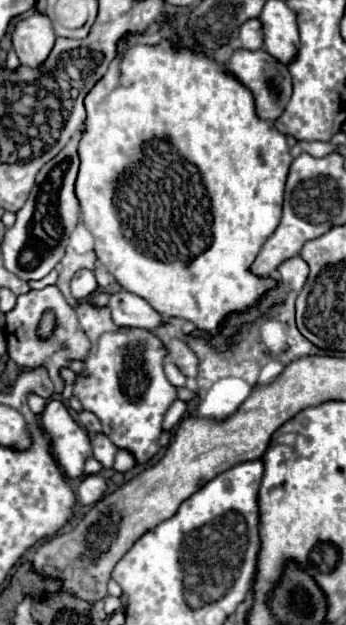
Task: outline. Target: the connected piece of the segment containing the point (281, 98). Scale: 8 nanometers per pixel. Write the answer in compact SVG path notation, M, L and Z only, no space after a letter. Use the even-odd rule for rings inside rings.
M237 49L231 55L229 63L225 65L225 71L229 75L233 75L237 81L241 81L247 89L251 89L251 93L255 97L255 109L257 109L257 115L261 119L275 121L285 111L285 107L287 107L287 103L291 99L291 91L293 91L291 75L287 71L287 65L283 65L281 61L271 57L267 51L263 51L263 49L259 49L259 51Z

